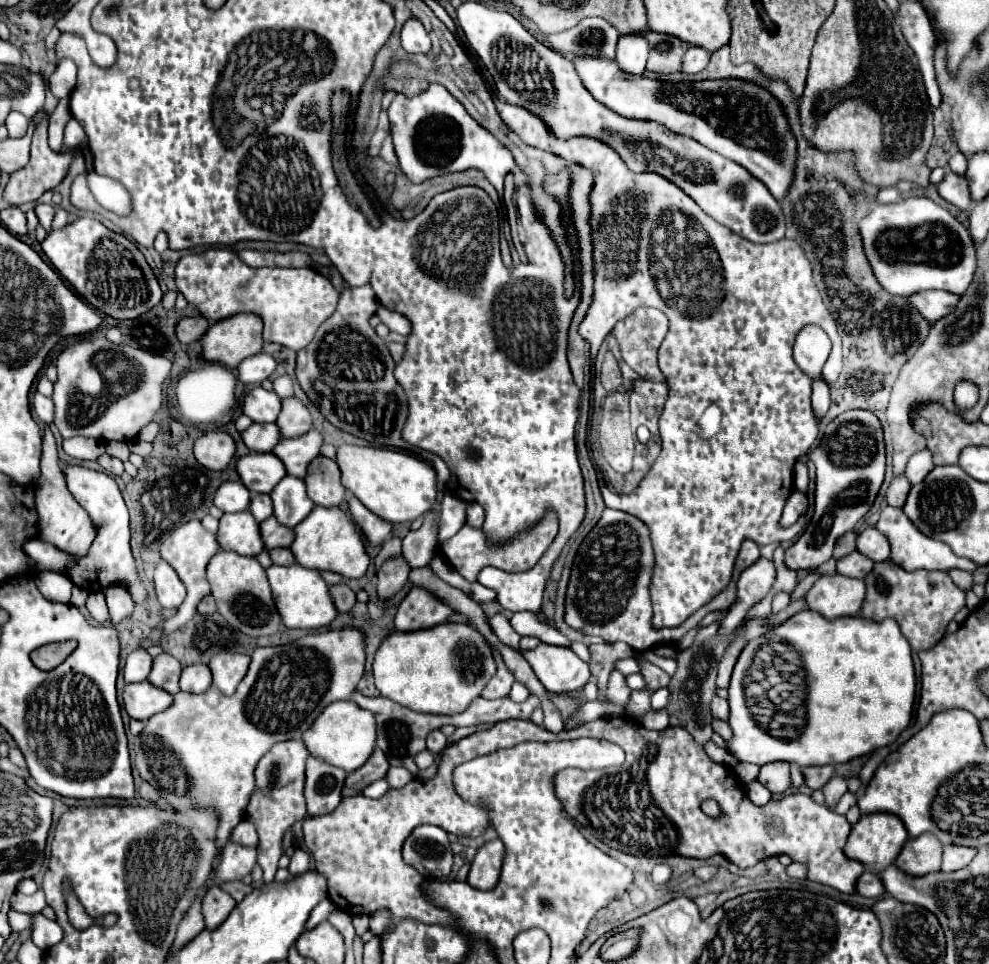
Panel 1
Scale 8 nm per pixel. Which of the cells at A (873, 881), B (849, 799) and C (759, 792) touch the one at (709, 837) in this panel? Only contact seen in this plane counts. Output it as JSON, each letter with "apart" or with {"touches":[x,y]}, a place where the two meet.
{"A":{"touches":[858,879]},"B":{"touches":[835,812]},"C":{"touches":[752,801]}}

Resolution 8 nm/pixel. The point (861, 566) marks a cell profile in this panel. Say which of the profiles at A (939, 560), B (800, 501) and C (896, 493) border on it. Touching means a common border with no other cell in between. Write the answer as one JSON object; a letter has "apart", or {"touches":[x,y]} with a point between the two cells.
{"A":"apart","B":"apart","C":"apart"}

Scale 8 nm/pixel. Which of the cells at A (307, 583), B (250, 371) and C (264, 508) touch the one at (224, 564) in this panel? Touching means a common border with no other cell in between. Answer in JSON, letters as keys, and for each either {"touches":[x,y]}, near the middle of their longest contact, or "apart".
{"A":{"touches":[272,599]},"B":"apart","C":"apart"}

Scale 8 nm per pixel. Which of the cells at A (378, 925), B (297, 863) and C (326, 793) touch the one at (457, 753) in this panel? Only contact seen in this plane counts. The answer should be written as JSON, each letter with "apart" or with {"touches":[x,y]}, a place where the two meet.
{"A":{"touches":[387,913]},"B":{"touches":[306,849]},"C":{"touches":[326,812]}}

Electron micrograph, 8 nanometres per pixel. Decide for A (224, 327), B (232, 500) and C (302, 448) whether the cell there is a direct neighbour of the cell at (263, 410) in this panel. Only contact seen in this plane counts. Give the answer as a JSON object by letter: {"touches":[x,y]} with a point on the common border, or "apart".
{"A":"apart","B":"apart","C":"apart"}

